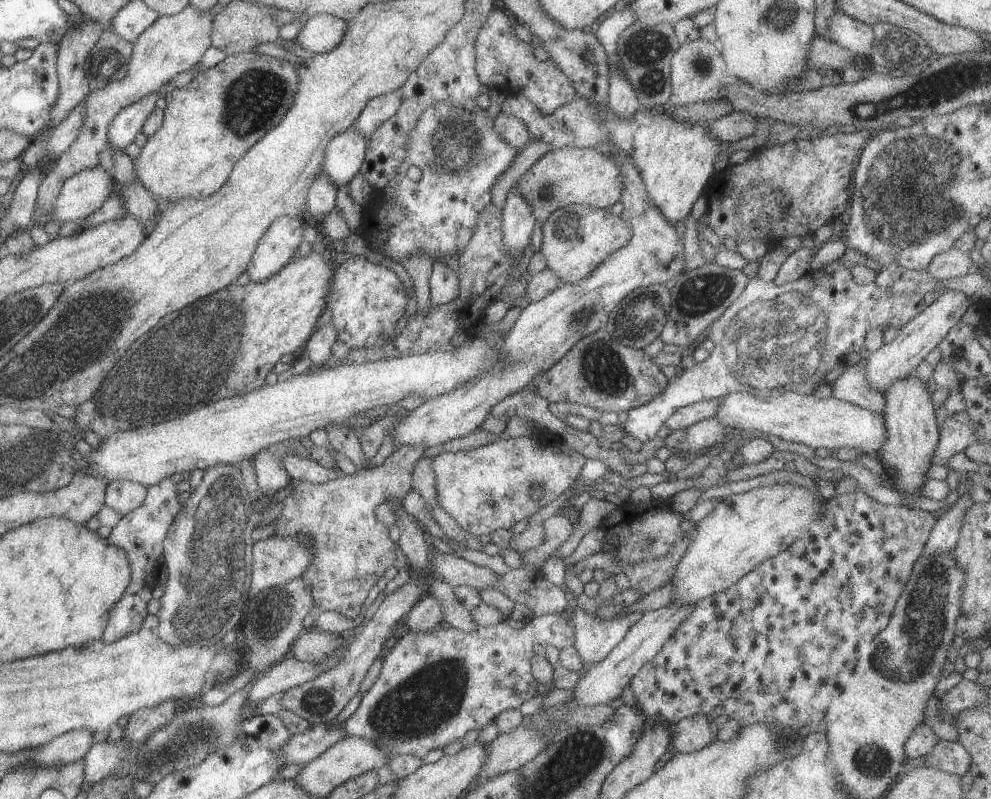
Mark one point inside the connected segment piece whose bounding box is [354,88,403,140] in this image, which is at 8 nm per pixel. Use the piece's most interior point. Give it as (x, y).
(381, 108)

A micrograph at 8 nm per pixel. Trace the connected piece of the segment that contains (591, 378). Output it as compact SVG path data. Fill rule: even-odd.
M607 330L581 338L564 358L535 380L537 393L551 402L584 404L603 412L627 412L646 404L660 394L668 380L660 367L643 349L632 348L610 338Z

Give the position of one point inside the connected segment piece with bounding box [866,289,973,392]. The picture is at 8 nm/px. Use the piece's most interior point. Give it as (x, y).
(898, 359)

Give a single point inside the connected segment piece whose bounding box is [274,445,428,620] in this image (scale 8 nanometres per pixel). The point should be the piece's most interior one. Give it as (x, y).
(353, 549)

